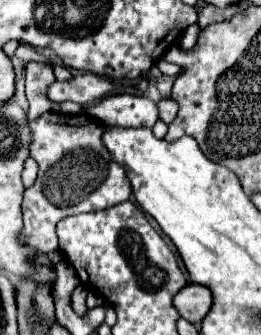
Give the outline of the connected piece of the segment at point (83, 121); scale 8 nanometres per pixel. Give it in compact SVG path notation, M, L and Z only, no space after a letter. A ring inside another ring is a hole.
M46 112L40 118L30 122L32 144L30 158L40 166L36 182L24 192L24 228L20 240L26 248L52 254L58 248L56 224L72 214L96 212L130 198L130 182L122 168L110 158L100 136L104 132L102 122L94 120L88 114L56 114ZM50 168L50 190L46 186L46 172Z

